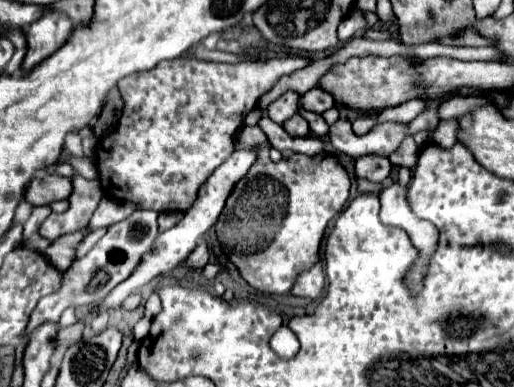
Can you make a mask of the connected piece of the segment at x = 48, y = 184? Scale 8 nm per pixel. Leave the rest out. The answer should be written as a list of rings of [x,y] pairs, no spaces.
[[[43,172],[35,176],[33,182],[27,184],[25,200],[31,202],[33,206],[45,206],[45,204],[51,204],[53,200],[65,200],[69,194],[71,194],[69,178]]]

